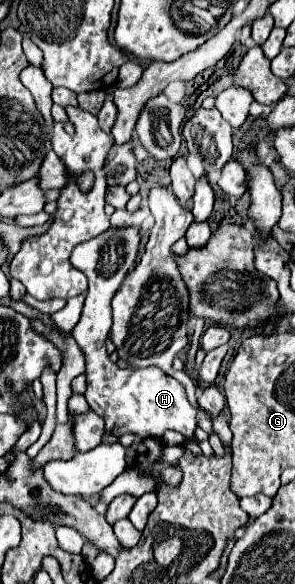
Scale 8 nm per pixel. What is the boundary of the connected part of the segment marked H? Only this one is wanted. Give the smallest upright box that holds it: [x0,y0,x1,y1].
[71,228,197,438]

